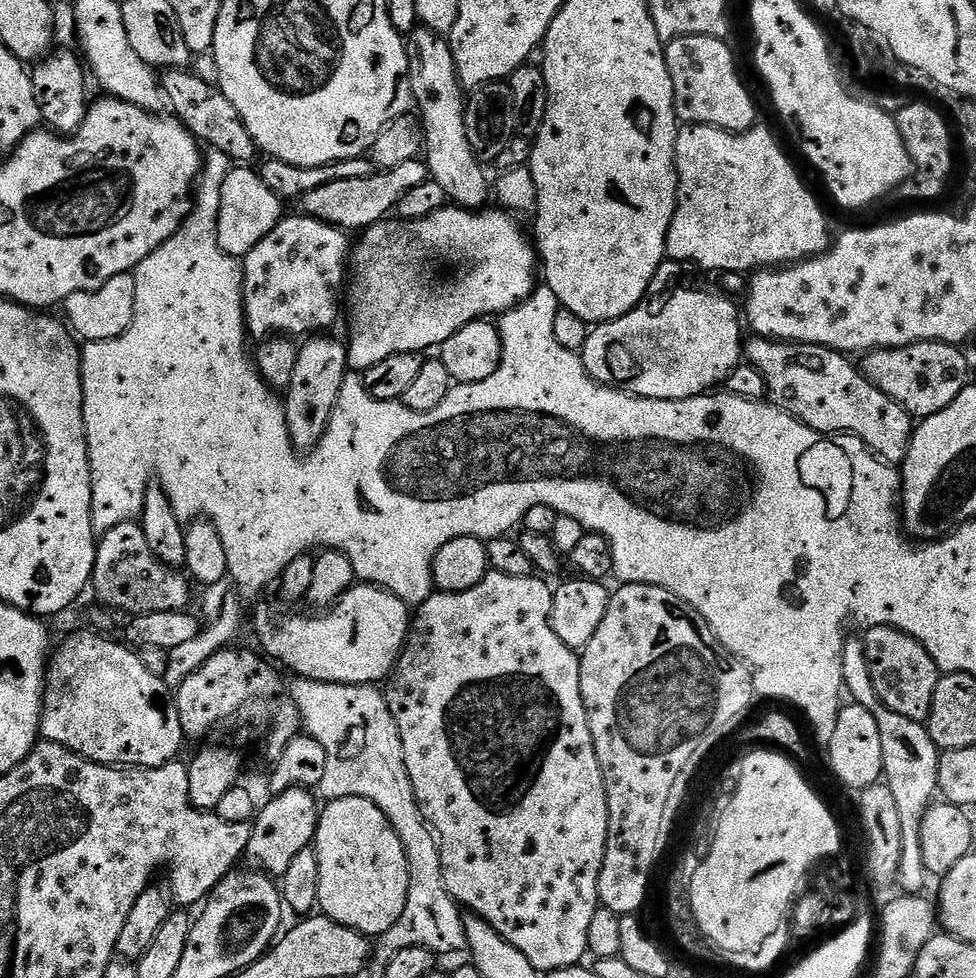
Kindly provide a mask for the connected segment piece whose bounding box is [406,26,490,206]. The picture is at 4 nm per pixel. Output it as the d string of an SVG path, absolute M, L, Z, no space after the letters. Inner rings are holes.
M423 26L417 29L412 40L410 36L406 47L410 61L410 96L412 92L420 107L418 116L424 129L428 175L438 182L438 186L442 186L449 201L464 206L469 203L467 200L473 200L476 203L473 205L483 205L480 203L490 196L490 180L484 177L484 172L480 169L481 161L473 154L468 141L464 121L466 92L456 77L452 51L443 35Z

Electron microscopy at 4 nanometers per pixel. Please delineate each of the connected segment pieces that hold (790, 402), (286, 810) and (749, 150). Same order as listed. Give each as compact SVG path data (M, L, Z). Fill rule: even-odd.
M752 338L746 344L746 360L752 367L759 370L764 379L766 396L771 403L794 417L800 424L825 436L839 438L853 436L864 443L877 460L889 465L903 465L908 453L908 443L912 441L914 431L913 417L907 410L898 406L889 396L882 394L865 378L863 371L851 364L849 357L843 352L834 352L823 344L790 344L767 338Z
M291 788L271 798L273 800L265 808L263 805L255 817L246 856L256 863L253 865L257 869L279 878L290 867L294 854L302 854L302 850L306 850L315 841L320 808L316 804L317 797L307 788Z
M705 124L684 126L676 133L676 209L668 227L667 259L672 262L683 262L685 265L697 264L700 268L709 268L712 272L727 274L738 272L751 273L753 270L772 270L777 266L799 264L801 260L820 255L829 247L828 224L824 221L824 212L820 204L808 193L806 185L800 181L794 165L788 161L786 153L780 149L780 144L767 132L763 126L752 128L749 132L724 132L720 128L711 128Z

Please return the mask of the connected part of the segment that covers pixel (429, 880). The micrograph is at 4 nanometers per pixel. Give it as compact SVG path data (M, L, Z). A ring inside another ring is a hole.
M306 679L299 683L300 688L293 690L292 698L300 711L303 731L322 742L322 750L326 750L326 774L322 774L319 795L324 795L325 801L357 796L374 802L374 806L386 814L406 850L406 866L410 874L406 910L402 910L402 918L379 937L378 948L380 944L388 958L410 946L428 948L434 954L463 953L468 943L462 908L446 890L440 842L420 813L412 783L404 771L402 738L388 712L383 691L371 684L327 684Z

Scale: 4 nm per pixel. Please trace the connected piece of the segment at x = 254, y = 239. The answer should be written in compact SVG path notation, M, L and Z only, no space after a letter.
M248 166L233 167L220 187L220 209L216 215L218 246L222 246L228 256L247 256L250 250L254 250L254 246L258 246L258 242L262 242L262 238L266 238L266 234L279 226L286 215L284 208L285 201L277 198L270 186L262 182L259 171Z

